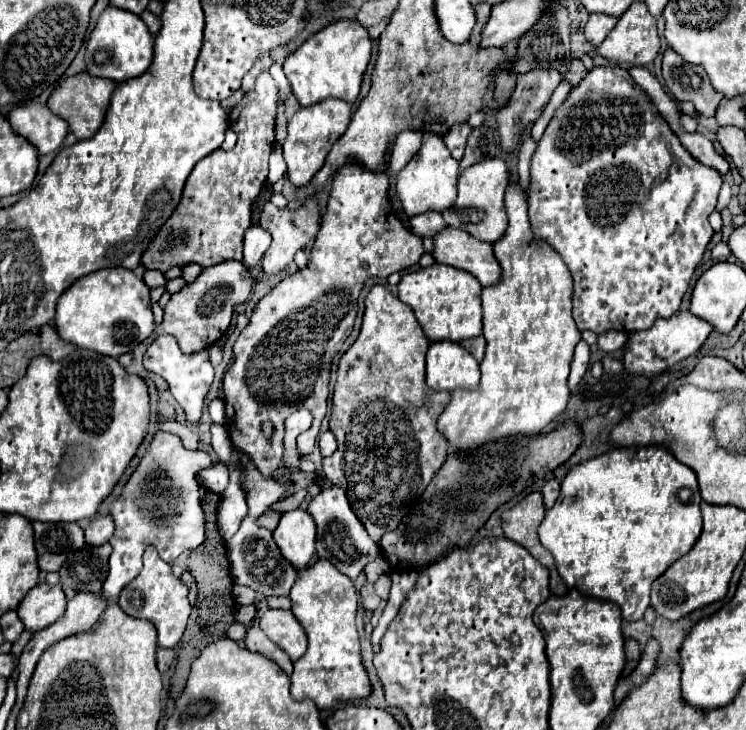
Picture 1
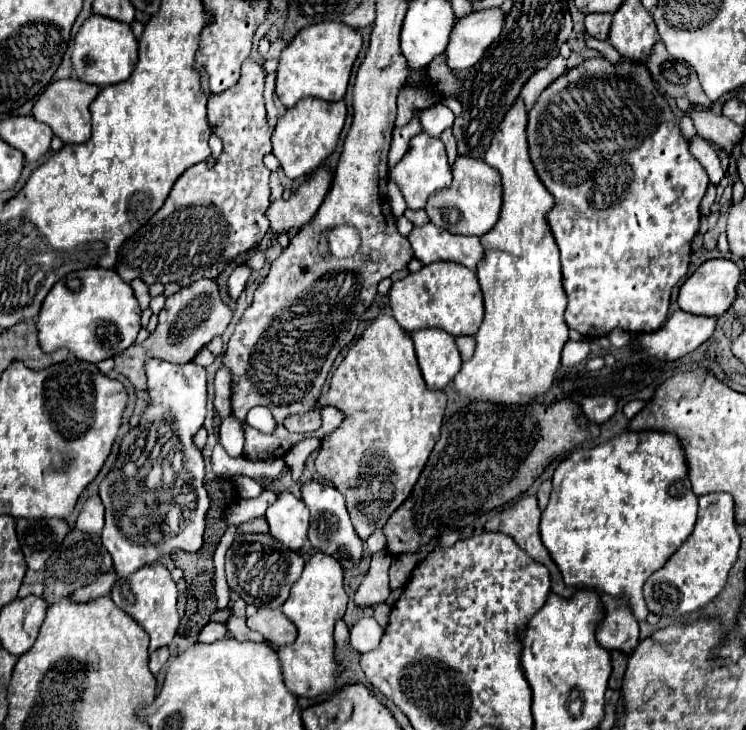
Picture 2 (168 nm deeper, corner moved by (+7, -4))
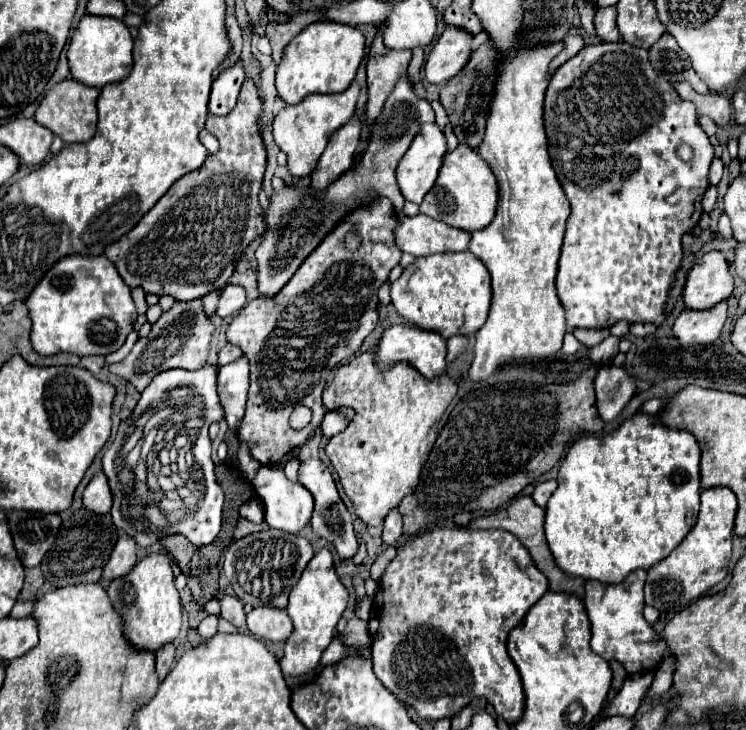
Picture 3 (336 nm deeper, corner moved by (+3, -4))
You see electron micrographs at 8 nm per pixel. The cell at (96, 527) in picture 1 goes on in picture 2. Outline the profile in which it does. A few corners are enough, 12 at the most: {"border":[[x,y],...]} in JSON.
{"border":[[92,494],[78,514],[76,528],[100,534],[104,528],[104,506]]}

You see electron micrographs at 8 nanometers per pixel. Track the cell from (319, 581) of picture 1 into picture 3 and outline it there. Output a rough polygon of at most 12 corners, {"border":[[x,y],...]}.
{"border":[[320,550],[290,592],[294,624],[280,668],[318,668],[348,606],[334,556]]}

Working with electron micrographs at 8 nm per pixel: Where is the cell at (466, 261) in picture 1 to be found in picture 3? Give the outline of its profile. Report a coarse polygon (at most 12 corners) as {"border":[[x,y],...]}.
{"border":[[424,214],[398,224],[398,248],[416,258],[466,252],[470,232]]}

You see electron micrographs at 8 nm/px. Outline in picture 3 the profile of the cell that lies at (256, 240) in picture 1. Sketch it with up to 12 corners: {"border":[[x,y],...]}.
{"border":[[228,284],[222,290],[216,314],[234,316],[246,304],[244,288]]}

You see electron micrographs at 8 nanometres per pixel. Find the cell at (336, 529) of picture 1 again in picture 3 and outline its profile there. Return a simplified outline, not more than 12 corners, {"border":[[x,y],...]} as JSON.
{"border":[[320,460],[300,466],[314,534],[342,560],[358,550],[350,512]]}

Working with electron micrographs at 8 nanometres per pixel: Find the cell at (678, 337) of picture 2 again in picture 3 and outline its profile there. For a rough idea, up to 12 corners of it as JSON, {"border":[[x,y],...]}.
{"border":[[726,302],[684,310],[672,334],[680,346],[714,342],[726,322]]}

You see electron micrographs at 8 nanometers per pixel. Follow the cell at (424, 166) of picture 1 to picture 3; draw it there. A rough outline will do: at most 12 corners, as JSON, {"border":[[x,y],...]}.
{"border":[[422,124],[396,170],[406,200],[436,184],[446,138]]}

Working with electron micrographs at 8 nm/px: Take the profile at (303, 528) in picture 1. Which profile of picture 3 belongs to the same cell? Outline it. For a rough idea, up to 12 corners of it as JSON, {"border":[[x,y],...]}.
{"border":[[260,466],[252,484],[270,528],[298,534],[314,498],[282,470]]}

